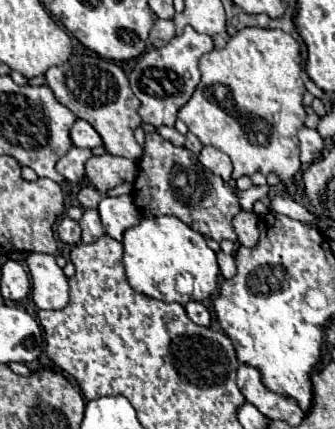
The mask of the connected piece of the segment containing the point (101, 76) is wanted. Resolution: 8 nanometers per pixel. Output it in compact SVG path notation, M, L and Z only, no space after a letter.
M80 54L72 56L58 68L50 68L46 72L46 84L52 88L60 104L70 108L78 118L92 124L92 128L102 136L108 154L124 156L130 160L142 158L144 150L134 140L134 130L142 124L142 118L138 116L140 102L132 94L128 78L120 66L96 54Z

